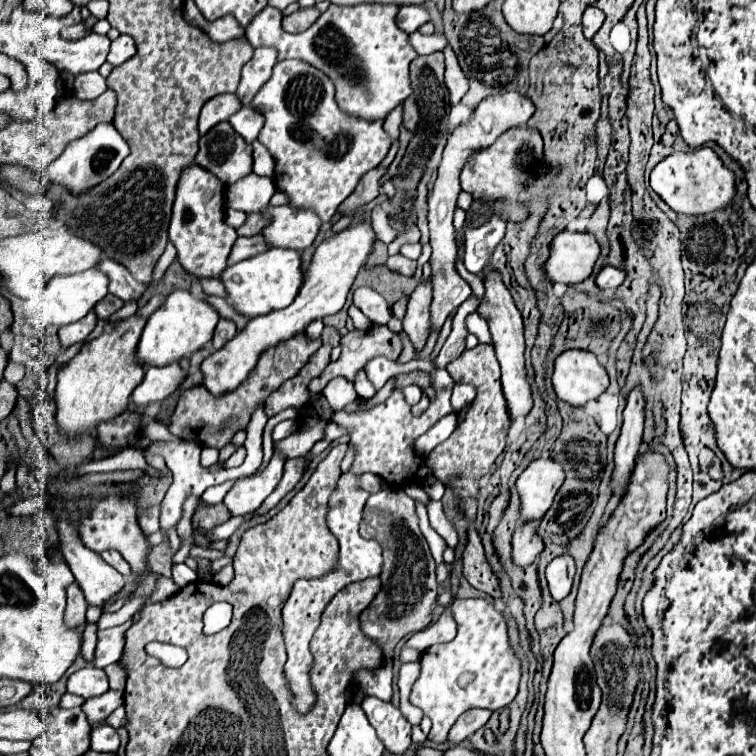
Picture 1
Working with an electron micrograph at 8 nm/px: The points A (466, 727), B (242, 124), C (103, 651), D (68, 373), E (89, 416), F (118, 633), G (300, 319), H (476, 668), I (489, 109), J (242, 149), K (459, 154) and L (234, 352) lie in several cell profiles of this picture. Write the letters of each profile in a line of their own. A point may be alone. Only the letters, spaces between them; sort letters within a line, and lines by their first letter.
A
B
C F
D E
G L
H
I K
J

